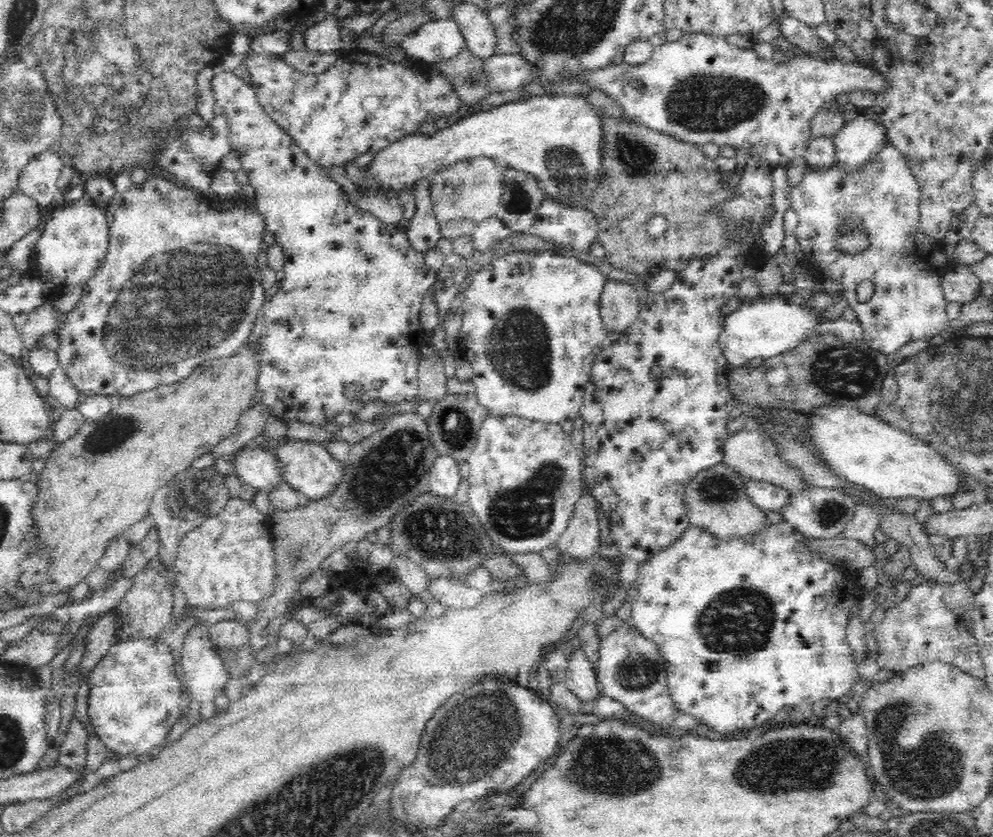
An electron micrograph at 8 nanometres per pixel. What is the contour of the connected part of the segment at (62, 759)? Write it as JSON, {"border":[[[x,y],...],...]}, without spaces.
{"border":[[[74,714],[70,726],[68,726],[67,735],[60,745],[57,764],[71,766],[72,768],[84,766],[87,761],[86,744],[88,736],[86,726]]]}

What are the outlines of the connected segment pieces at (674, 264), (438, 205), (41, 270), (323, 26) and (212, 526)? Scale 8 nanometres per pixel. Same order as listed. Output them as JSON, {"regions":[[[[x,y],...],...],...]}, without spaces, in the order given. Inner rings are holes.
{"regions":[[[[600,113],[602,134],[600,134],[601,168],[596,178],[597,185],[591,192],[588,209],[596,214],[599,225],[597,241],[605,248],[605,256],[615,267],[630,273],[658,274],[660,270],[684,270],[692,259],[705,259],[717,252],[739,244],[754,226],[753,216],[731,218],[726,206],[738,198],[740,185],[728,186],[731,174],[720,172],[718,164],[694,142],[680,140],[661,130],[642,126],[625,115],[608,116]],[[664,216],[668,229],[661,236],[650,236],[648,220]]],[[[480,156],[456,162],[440,170],[429,182],[429,196],[441,236],[451,242],[471,236],[479,222],[494,217],[501,208],[506,192],[506,174],[510,168],[495,158]]],[[[83,196],[79,200],[74,200],[69,204],[61,205],[59,209],[52,212],[46,223],[46,232],[38,237],[38,244],[34,249],[38,261],[38,274],[45,274],[53,280],[56,288],[67,284],[83,284],[88,278],[92,278],[97,266],[100,266],[102,258],[106,256],[109,246],[109,222],[106,210],[102,206],[96,205],[96,201],[88,196]]],[[[326,15],[323,20],[308,26],[305,31],[305,46],[320,53],[334,53],[342,46],[342,19]]],[[[232,497],[226,508],[186,534],[174,562],[179,584],[192,607],[230,607],[234,600],[256,602],[272,592],[274,553],[270,517],[240,497]]]]}

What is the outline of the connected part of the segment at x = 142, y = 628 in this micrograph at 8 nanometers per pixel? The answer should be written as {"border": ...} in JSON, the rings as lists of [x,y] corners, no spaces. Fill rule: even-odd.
{"border":[[[143,568],[134,576],[130,589],[119,602],[121,615],[115,630],[115,643],[124,639],[158,636],[174,616],[172,605],[173,590],[168,584],[168,578],[156,569]]]}

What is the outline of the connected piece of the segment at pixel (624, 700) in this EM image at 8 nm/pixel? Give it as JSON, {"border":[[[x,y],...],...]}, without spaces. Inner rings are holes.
{"border":[[[632,623],[603,637],[600,642],[600,662],[596,665],[597,680],[606,695],[650,723],[673,719],[679,712],[673,706],[666,681],[665,661],[657,647],[644,638]]]}

